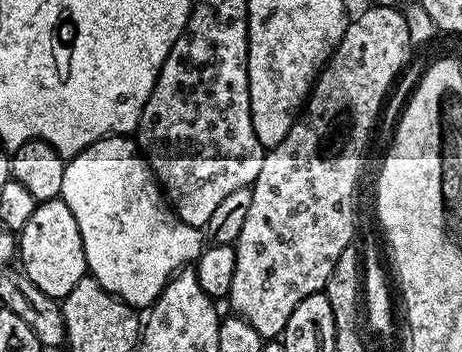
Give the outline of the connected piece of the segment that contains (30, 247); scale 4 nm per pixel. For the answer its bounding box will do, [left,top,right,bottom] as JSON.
[18,199,88,301]

